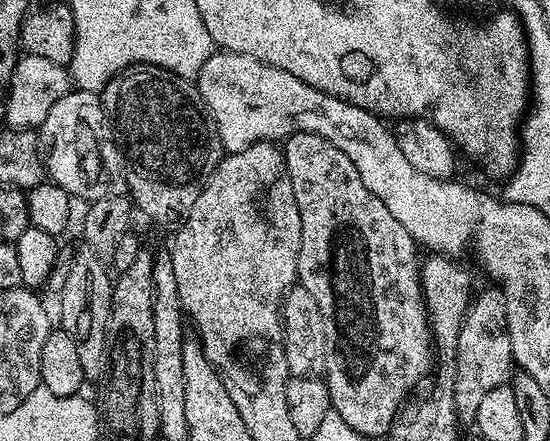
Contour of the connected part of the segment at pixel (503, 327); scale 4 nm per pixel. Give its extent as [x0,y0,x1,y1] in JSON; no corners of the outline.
[454,285,515,424]

